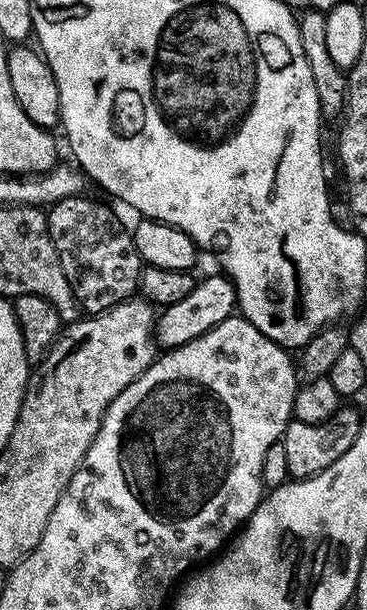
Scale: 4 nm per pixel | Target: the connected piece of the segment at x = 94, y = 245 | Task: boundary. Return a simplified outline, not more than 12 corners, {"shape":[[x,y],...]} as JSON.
{"shape":[[89,195],[48,206],[51,243],[86,314],[138,292],[132,232]]}

